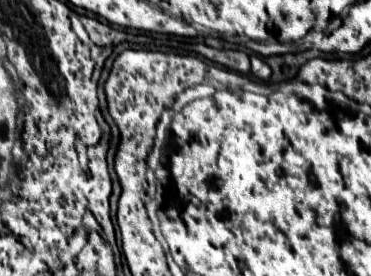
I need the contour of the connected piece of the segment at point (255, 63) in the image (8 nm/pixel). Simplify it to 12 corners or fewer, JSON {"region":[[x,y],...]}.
{"region":[[250,56],[252,74],[258,80],[270,78],[270,66],[260,56]]}

